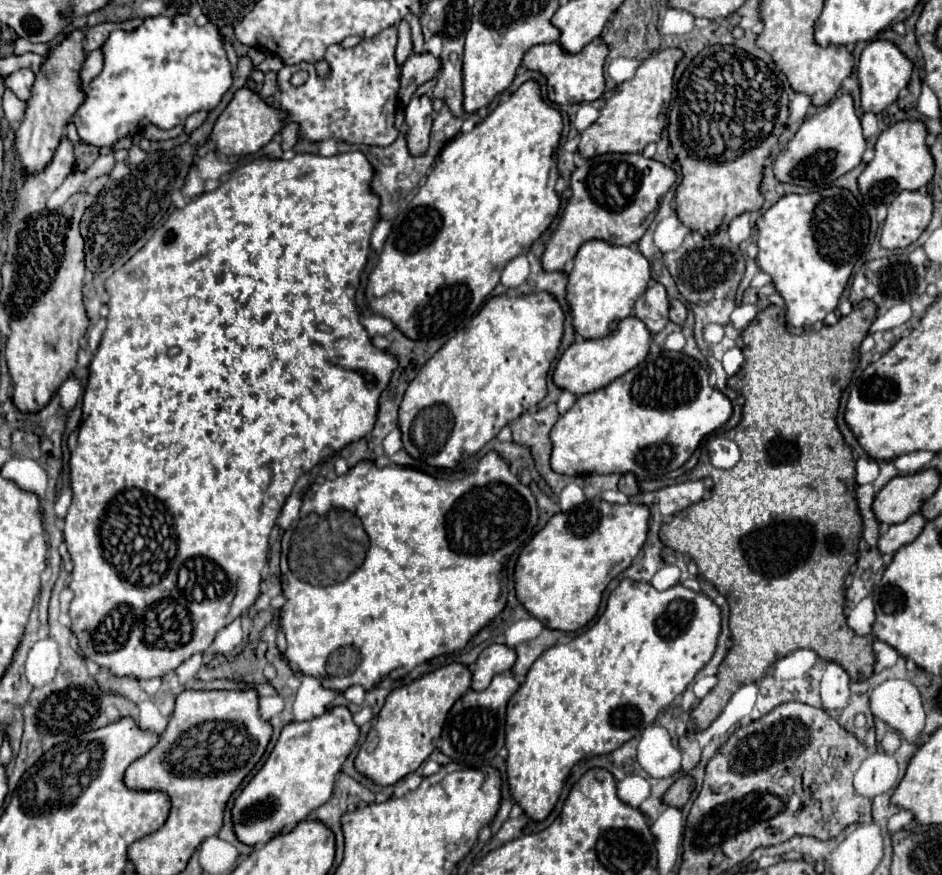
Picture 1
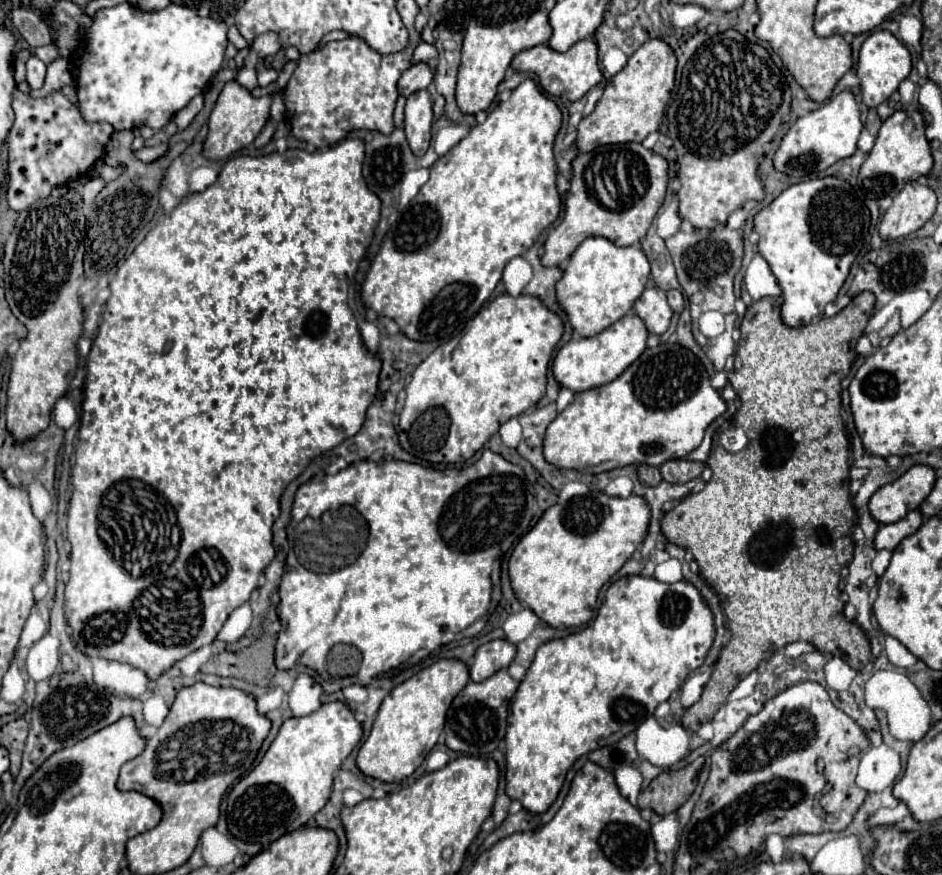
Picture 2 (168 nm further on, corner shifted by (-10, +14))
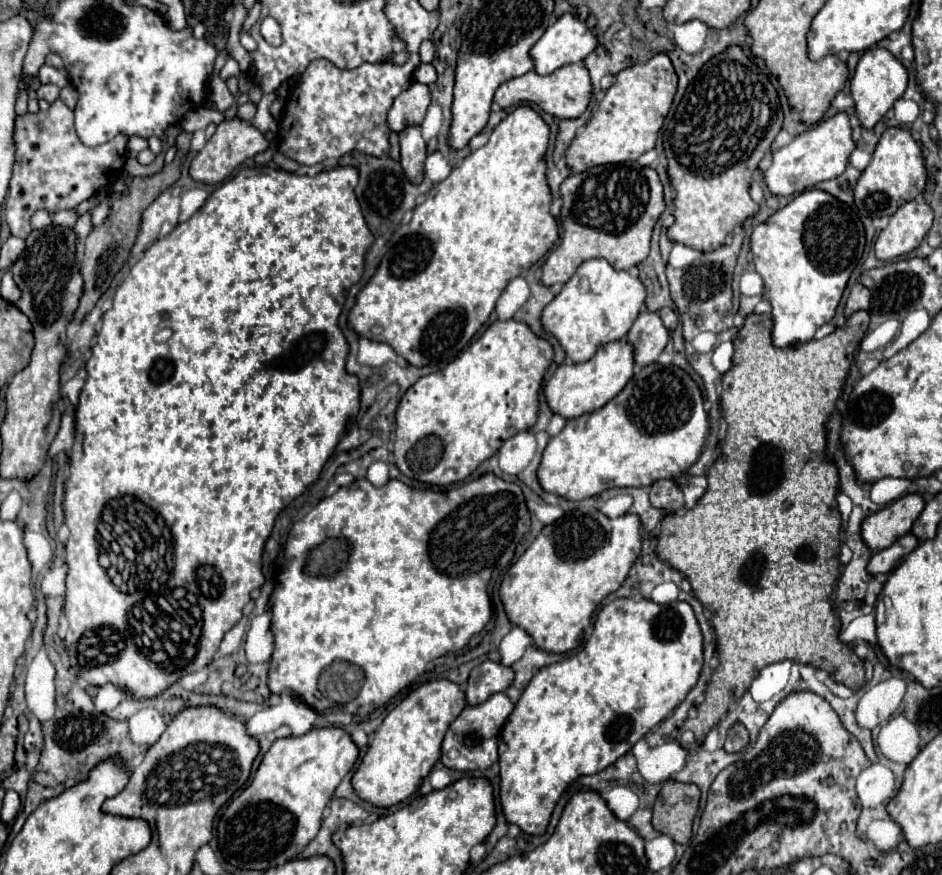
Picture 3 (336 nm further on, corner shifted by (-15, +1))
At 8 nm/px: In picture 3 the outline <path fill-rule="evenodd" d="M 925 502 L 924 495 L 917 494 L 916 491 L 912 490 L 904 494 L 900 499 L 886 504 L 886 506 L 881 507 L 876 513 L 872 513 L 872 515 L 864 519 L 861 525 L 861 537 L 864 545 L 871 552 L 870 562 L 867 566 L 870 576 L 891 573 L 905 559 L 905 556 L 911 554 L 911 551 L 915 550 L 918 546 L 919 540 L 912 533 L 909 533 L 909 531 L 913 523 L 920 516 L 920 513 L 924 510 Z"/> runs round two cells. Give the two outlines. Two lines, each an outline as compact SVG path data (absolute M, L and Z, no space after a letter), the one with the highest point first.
M912 490L900 499L886 504L864 519L861 537L870 552L887 549L900 537L907 535L924 510L924 495Z
M907 533L887 549L871 552L870 562L867 566L868 574L876 576L878 574L887 575L887 573L891 573L905 559L905 556L915 550L918 544L919 540L912 533Z

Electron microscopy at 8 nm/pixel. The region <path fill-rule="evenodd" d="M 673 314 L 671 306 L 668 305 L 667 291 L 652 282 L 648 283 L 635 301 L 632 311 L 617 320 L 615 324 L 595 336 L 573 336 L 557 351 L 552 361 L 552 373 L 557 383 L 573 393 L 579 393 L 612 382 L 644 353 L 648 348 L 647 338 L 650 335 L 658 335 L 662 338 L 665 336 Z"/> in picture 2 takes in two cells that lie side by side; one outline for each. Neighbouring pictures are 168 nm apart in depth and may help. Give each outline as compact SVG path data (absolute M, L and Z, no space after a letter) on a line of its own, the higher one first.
M650 282L635 301L632 312L640 316L647 326L649 335L663 338L669 328L673 310L668 305L667 291Z
M631 311L612 326L608 326L599 334L595 334L595 336L573 336L569 342L557 351L552 361L552 373L561 387L568 388L573 393L603 386L603 384L618 378L644 353L644 350L648 348L647 338L649 336L645 322Z

